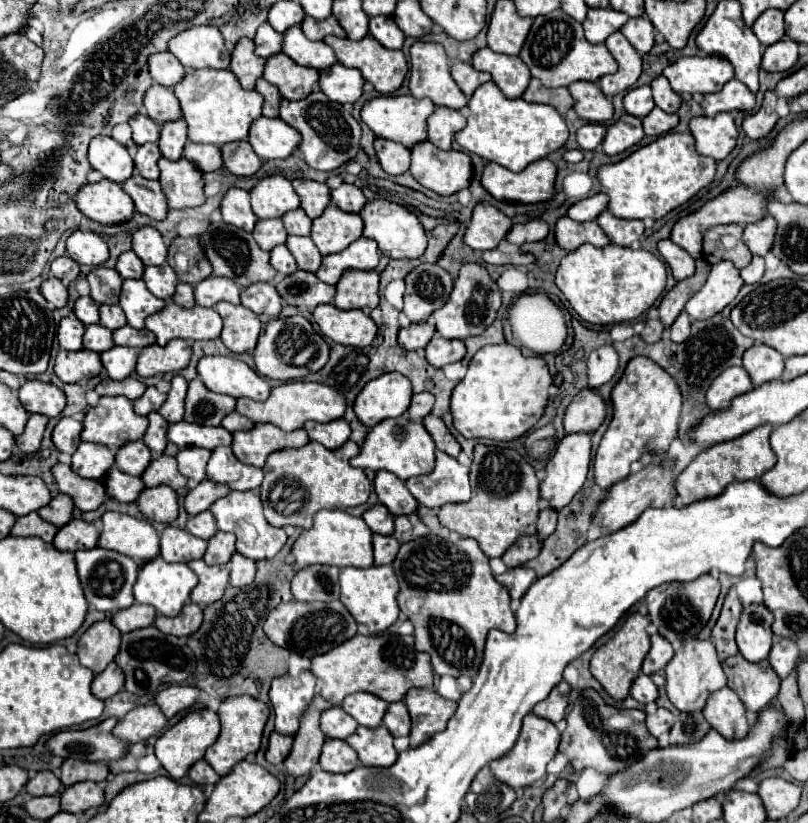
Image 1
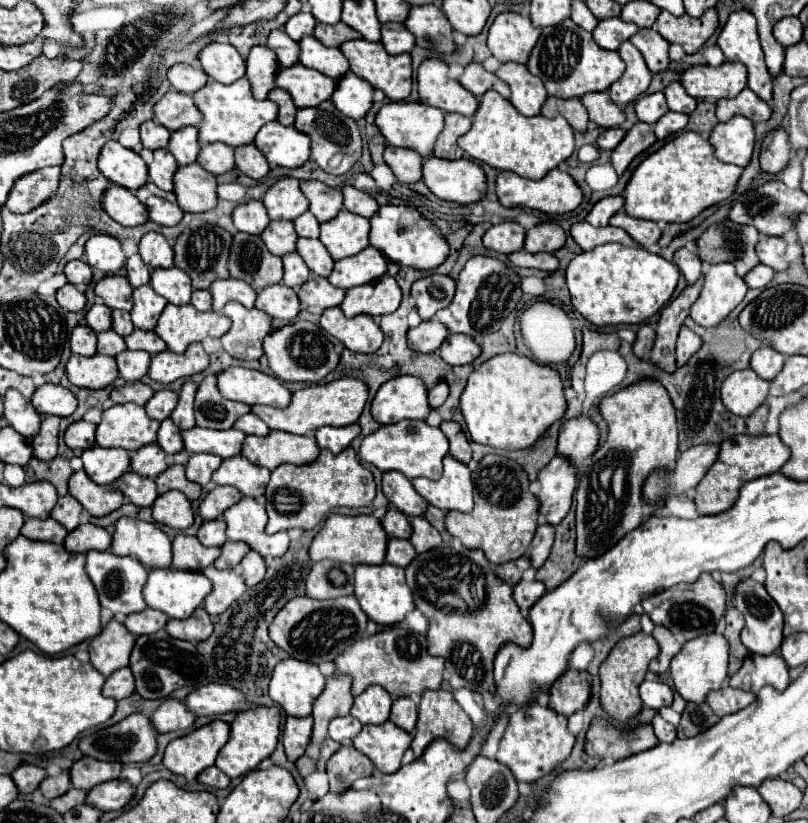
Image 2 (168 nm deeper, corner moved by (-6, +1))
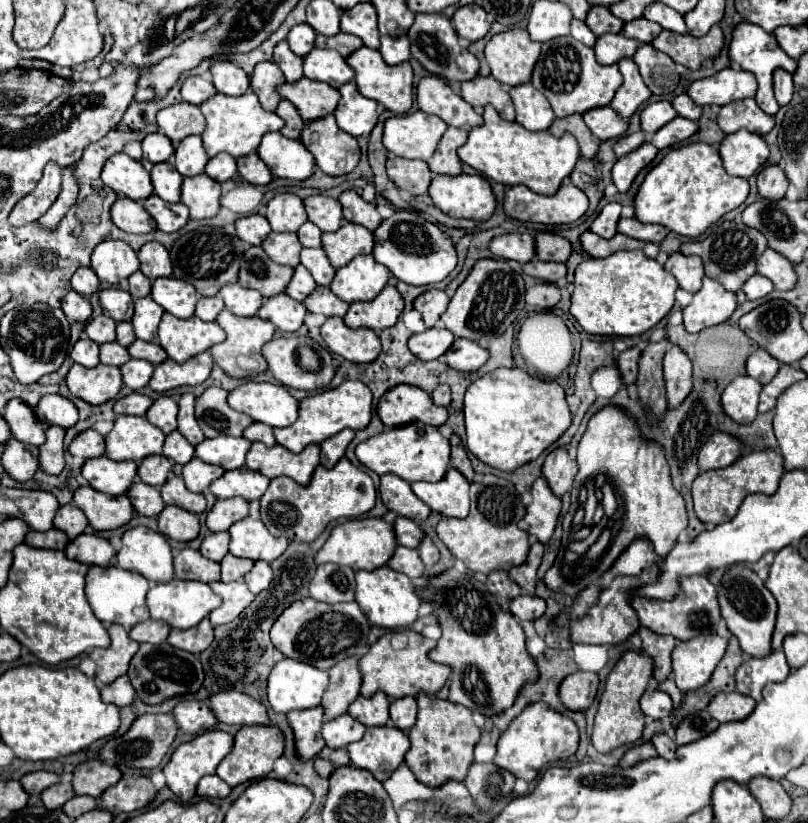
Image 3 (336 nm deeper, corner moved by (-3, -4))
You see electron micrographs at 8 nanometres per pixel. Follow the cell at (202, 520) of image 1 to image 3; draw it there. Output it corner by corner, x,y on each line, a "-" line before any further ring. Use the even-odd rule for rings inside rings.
216,532
216,534
210,534
202,540
200,552
202,552
202,556
206,556
210,560
220,562
228,554
228,544
230,544
230,534
228,532

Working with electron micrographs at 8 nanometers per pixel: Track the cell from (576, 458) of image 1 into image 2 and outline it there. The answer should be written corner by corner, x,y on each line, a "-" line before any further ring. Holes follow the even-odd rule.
553,457
549,465
545,465
539,473
541,491
539,513
547,523
557,525
569,511
573,493
577,489
577,467
567,457

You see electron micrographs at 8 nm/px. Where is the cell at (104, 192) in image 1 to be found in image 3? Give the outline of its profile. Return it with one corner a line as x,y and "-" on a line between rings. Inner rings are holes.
118,198
112,206
112,222
124,230
134,234
148,234
156,228
154,218
144,210
144,206
130,198

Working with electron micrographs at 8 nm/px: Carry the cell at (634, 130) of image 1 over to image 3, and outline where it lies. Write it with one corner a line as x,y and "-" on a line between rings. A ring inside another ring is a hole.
646,142
644,146
640,146
640,150
622,156
612,168
612,178
618,192
628,192
634,178
640,174
642,168
646,168
656,158
656,154
658,150
650,142

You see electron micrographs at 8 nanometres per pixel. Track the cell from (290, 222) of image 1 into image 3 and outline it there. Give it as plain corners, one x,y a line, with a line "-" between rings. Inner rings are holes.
312,222
302,224
300,230
298,230
298,238
300,238
302,246
306,246
306,248
320,248
322,246
320,236
322,236
320,228
316,228

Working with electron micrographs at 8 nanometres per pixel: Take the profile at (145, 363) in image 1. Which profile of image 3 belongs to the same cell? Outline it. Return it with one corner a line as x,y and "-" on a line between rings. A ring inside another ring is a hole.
208,352
198,354
190,358
184,364
178,364
174,360
166,360
154,368
150,388
154,392
166,392
178,386
196,386
202,384
210,372
212,372
212,356

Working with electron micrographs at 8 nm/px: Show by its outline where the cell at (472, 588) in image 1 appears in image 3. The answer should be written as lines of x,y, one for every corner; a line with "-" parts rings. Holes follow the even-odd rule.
450,568
440,576
428,578
428,586
424,590
418,590
418,594
424,602
434,604
436,616
442,626
442,638
438,640
436,648
430,652
430,658
434,662
448,664
452,668
450,698
448,698
452,704
462,704
486,718
492,718
496,714
502,714
506,708
510,708
526,684
538,680
540,672
536,660
526,650
526,636
520,622
516,622
516,618
512,618
510,612
500,610
496,598
492,598
492,594
486,592
484,584
480,584
468,574
458,572
456,568

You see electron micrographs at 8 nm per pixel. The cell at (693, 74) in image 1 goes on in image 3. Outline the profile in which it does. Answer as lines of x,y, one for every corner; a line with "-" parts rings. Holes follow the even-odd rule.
724,68
710,78
692,82
688,96
700,106
724,106
740,98
754,98
756,90
758,86
752,72
744,72
740,68

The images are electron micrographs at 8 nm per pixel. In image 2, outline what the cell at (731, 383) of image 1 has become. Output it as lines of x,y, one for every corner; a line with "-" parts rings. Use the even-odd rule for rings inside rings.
753,369
735,371
735,373
731,373
731,375
723,381
723,385
721,385
721,401
723,401
723,405
725,405
731,413
741,415
741,417
747,417
747,415
751,415
751,413
767,399
769,387
771,387
771,383
765,381
765,379
761,379

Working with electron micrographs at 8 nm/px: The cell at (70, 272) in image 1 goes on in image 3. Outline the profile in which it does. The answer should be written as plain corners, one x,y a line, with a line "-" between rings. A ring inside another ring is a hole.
80,268
72,276
72,288
82,296
92,296
98,290
98,286
100,286
100,280
92,268

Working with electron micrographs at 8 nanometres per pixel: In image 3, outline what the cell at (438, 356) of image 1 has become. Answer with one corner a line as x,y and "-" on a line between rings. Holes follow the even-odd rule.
456,340
452,348
444,354
448,366
462,370
462,372
476,372
488,360
488,350
482,348
478,342
472,340

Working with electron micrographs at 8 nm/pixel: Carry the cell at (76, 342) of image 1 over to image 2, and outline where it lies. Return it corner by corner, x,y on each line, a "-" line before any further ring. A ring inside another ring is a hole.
77,325
71,333
71,351
77,355
91,357
97,353
97,333
87,325

